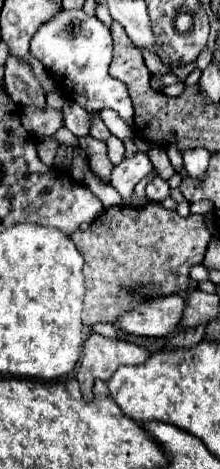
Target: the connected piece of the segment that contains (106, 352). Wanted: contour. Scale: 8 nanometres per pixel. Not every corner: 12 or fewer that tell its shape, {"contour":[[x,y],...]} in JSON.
{"contour":[[92,334],[76,380],[92,400],[94,380],[108,382],[122,364],[144,364],[142,346]]}

